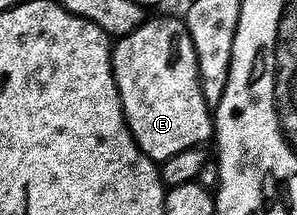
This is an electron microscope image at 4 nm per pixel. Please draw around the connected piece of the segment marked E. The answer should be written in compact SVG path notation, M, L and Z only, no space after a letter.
M154 19L152 24L116 45L113 65L125 121L143 154L150 156L154 162L160 162L166 156L174 156L177 152L201 150L204 144L206 147L212 141L211 104L205 98L199 58L195 54L195 46L191 46L191 38L184 23Z

